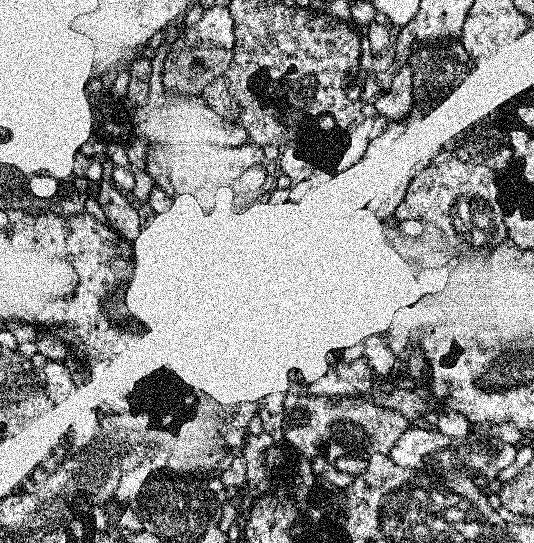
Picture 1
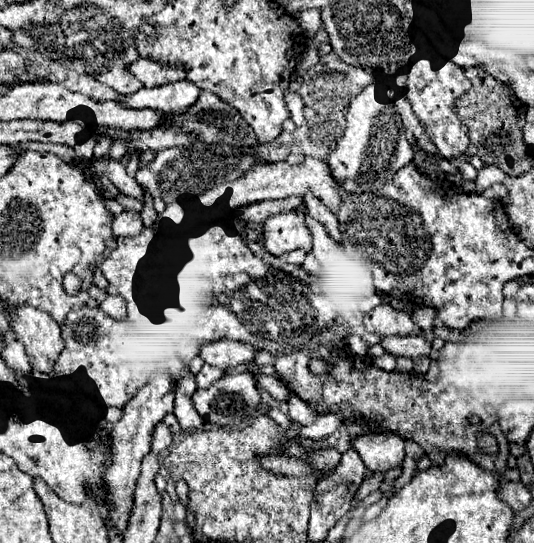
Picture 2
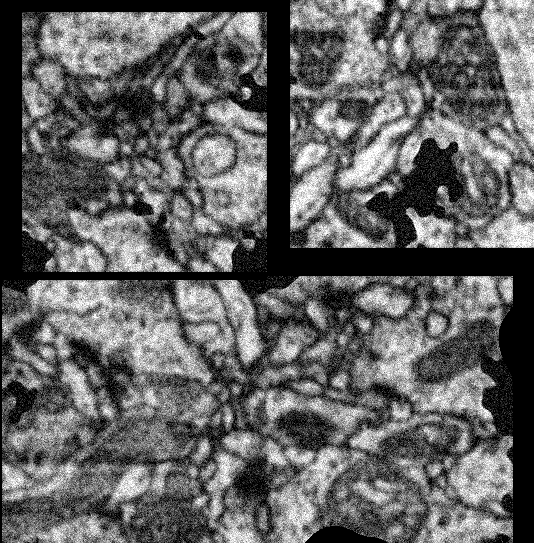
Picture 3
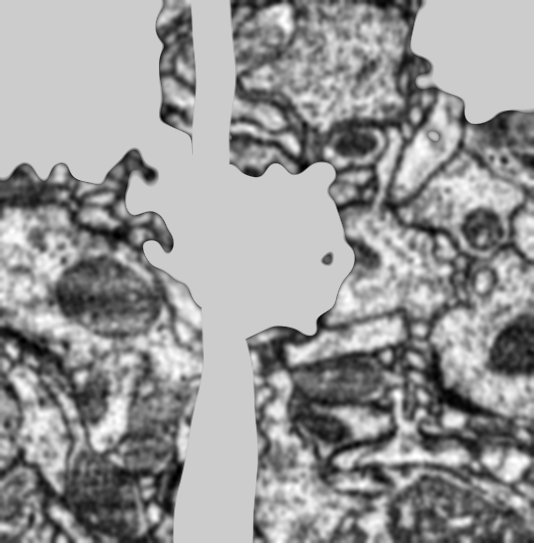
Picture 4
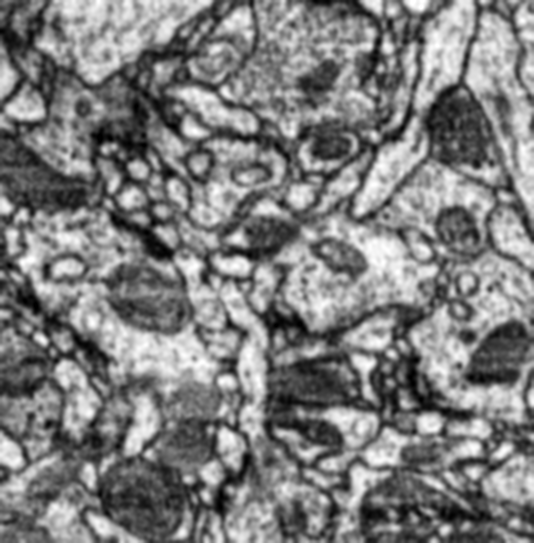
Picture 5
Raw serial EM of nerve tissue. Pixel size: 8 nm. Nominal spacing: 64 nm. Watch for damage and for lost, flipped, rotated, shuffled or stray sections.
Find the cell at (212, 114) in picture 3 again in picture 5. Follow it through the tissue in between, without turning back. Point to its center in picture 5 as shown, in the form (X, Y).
(209, 108)

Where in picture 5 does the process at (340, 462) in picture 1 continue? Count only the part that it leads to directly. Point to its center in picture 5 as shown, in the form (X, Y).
(393, 449)

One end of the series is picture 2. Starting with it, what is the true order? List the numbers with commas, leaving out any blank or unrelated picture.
2, 4, 5, 1, 3

